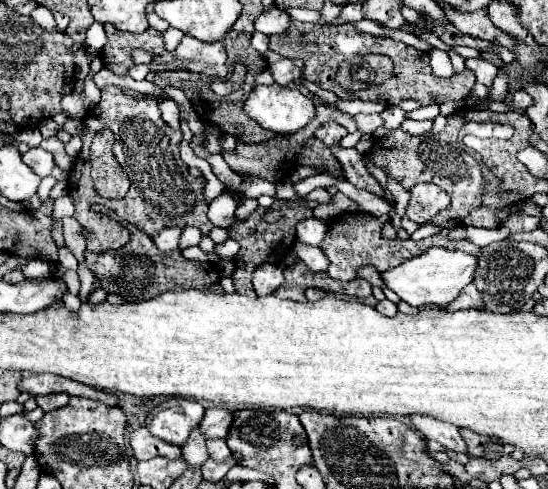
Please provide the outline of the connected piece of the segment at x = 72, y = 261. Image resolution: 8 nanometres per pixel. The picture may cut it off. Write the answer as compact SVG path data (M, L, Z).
M67 246L58 249L58 253L59 263L61 264L61 266L73 271L77 271L79 262L77 261L75 256L70 252Z

